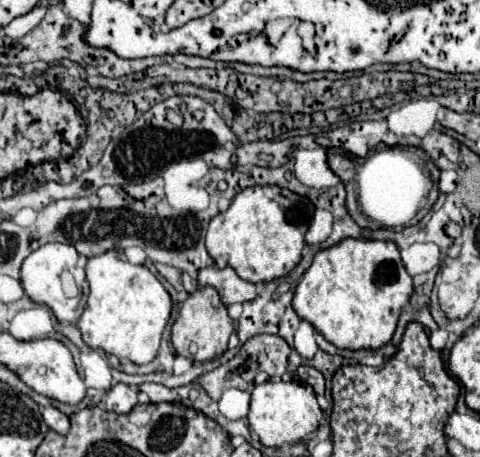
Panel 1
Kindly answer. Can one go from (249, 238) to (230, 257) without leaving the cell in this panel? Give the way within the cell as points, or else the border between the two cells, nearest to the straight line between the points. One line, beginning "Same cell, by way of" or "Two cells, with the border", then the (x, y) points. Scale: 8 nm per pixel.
Same cell, by way of (235, 243)

